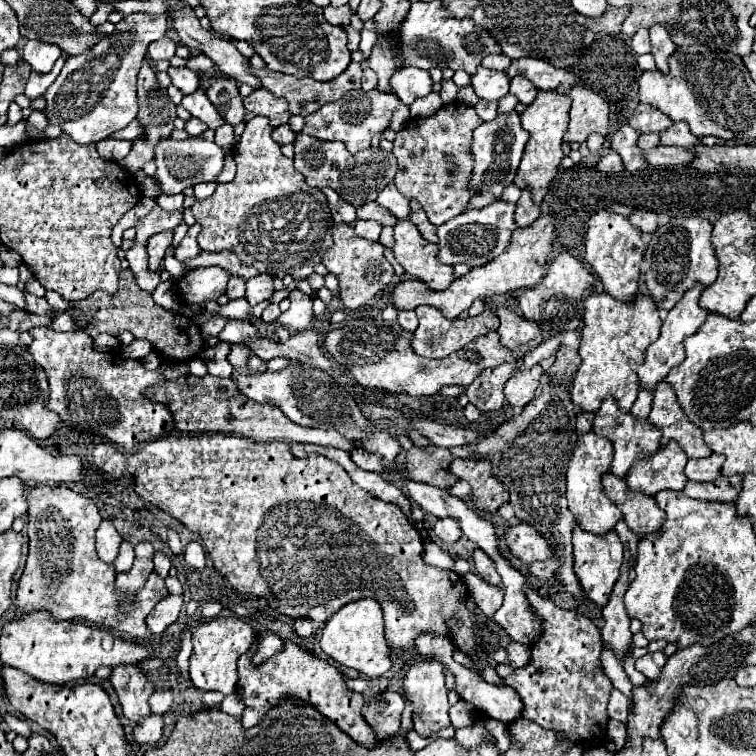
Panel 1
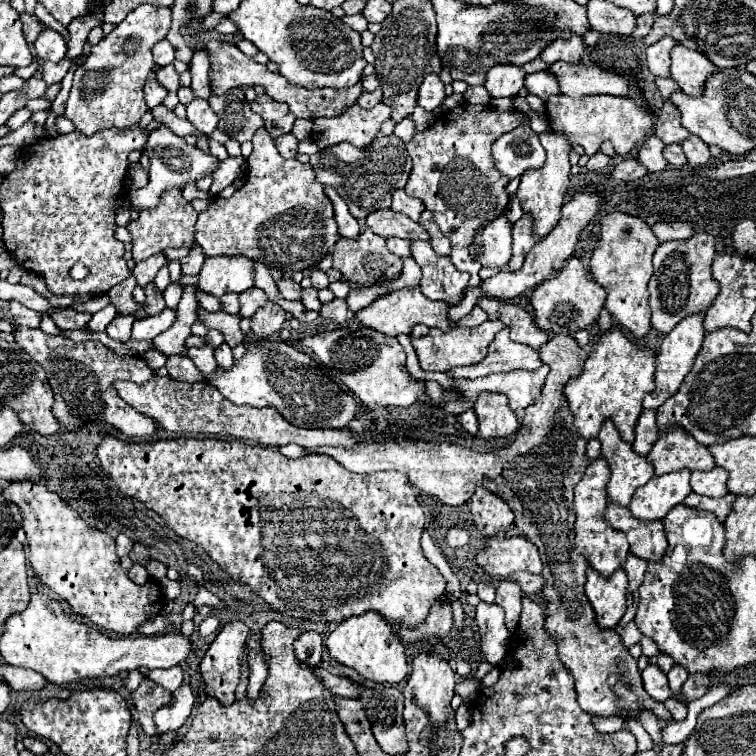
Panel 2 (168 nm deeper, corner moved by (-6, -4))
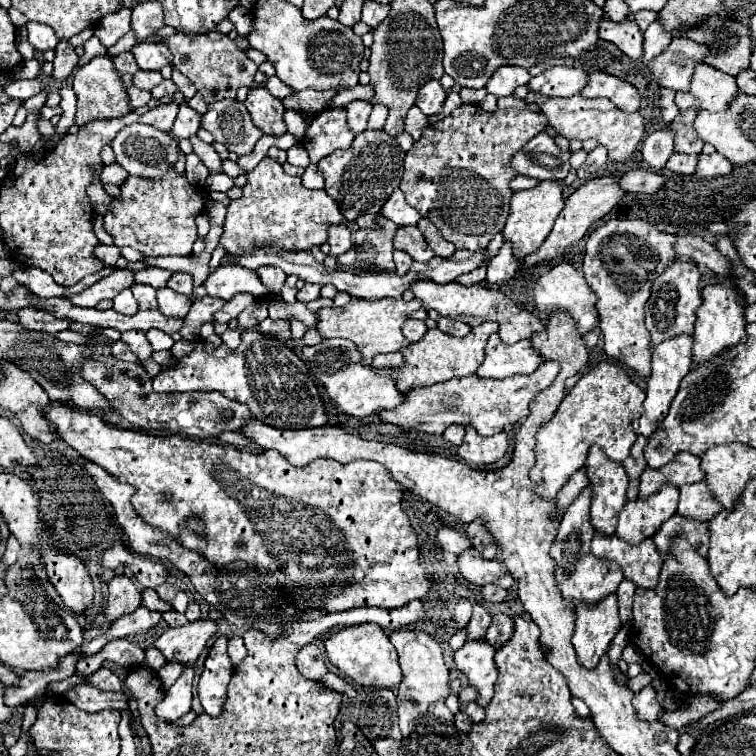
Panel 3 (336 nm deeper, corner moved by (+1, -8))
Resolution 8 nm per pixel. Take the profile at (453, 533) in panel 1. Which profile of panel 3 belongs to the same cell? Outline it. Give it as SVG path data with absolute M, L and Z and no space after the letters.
M441 528L437 532L437 540L439 540L439 546L445 552L451 552L451 554L461 554L463 550L471 548L471 540L467 536L463 536L463 534L459 534L453 528Z

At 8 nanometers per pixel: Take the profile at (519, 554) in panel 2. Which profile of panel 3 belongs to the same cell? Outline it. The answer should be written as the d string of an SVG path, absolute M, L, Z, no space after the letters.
M475 548L461 552L457 558L457 564L459 564L459 574L475 586L497 584L497 586L509 590L515 582L509 574L501 572L499 560L483 560Z

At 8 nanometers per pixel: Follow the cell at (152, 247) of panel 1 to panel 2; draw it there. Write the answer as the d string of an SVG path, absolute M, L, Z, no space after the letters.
M158 252L158 254L150 256L148 260L144 260L144 262L136 264L136 266L134 266L134 270L132 270L132 274L134 274L134 276L136 276L136 280L138 280L138 286L146 288L150 282L154 282L156 272L158 272L166 262L168 262L168 260L166 260L166 256L164 256L162 252Z

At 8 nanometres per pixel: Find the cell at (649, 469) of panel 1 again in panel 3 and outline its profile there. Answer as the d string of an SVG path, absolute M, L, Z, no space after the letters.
M665 484L657 494L649 496L649 500L627 502L619 514L615 536L627 544L639 544L651 538L677 510L677 496L679 490Z

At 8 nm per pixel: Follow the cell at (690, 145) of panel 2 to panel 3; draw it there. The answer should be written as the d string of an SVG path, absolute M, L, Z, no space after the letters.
M699 154L699 164L697 164L697 178L715 178L715 176L725 176L733 172L733 164L729 160L725 160L725 156L721 154Z

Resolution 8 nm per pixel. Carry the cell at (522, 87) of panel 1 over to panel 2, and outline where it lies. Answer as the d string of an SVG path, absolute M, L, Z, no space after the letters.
M534 72L534 74L528 74L524 78L524 88L530 94L534 94L534 96L538 96L542 100L548 100L548 96L560 92L558 82L556 82L556 78L550 72Z

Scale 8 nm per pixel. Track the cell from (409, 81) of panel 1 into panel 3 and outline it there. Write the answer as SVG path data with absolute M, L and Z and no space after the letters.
M429 80L429 82L419 90L417 106L421 108L421 112L423 112L425 116L439 114L441 108L443 108L445 96L447 96L447 94L445 94L441 82L439 82L439 80Z

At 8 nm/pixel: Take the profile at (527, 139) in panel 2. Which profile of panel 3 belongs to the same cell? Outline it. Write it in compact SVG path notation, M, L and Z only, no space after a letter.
M541 132L513 156L511 164L523 176L561 182L571 170L569 158L571 150L561 150L547 132Z

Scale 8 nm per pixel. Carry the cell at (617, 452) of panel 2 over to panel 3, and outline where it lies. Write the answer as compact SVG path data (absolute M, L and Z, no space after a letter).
M591 446L585 462L585 470L593 490L591 524L595 532L613 536L617 526L617 516L625 504L629 478L623 466L607 458L607 454L599 446Z

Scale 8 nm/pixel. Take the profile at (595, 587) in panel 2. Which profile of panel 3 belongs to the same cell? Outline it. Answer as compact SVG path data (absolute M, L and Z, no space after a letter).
M611 594L597 606L589 608L581 604L575 612L575 632L573 646L577 650L577 660L585 668L595 668L601 656L607 654L611 640L619 632L619 612L617 596Z

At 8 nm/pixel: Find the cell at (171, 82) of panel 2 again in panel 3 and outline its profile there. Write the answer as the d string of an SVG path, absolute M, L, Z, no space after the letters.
M137 70L137 72L133 74L133 86L135 86L135 88L141 88L141 90L151 90L151 88L155 88L161 80L163 80L161 72Z

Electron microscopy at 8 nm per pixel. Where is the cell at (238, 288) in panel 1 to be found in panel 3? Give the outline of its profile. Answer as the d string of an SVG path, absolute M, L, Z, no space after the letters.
M213 296L195 298L195 300L193 300L193 306L191 306L191 310L189 310L189 314L185 316L183 328L179 330L181 336L183 336L185 340L197 338L201 324L211 322L211 320L213 320L213 314L215 314L223 304L225 304L225 302L223 302L221 298L213 298Z

